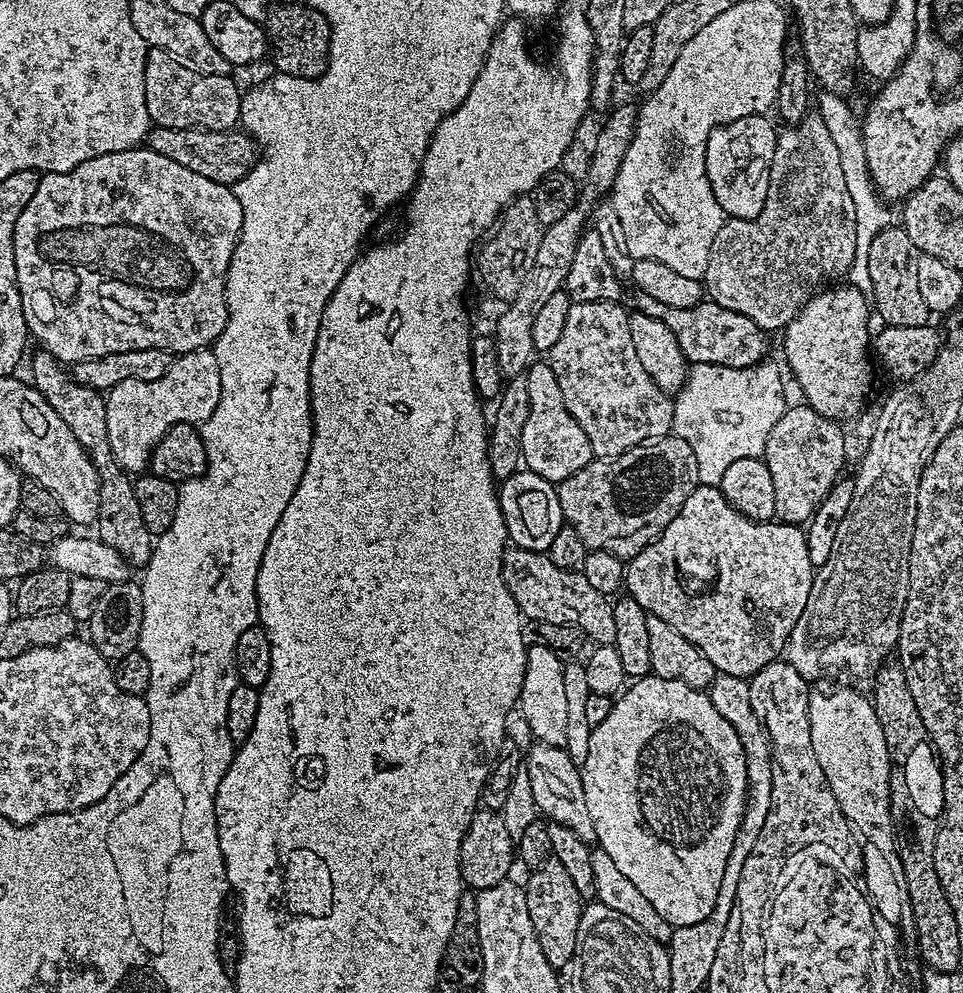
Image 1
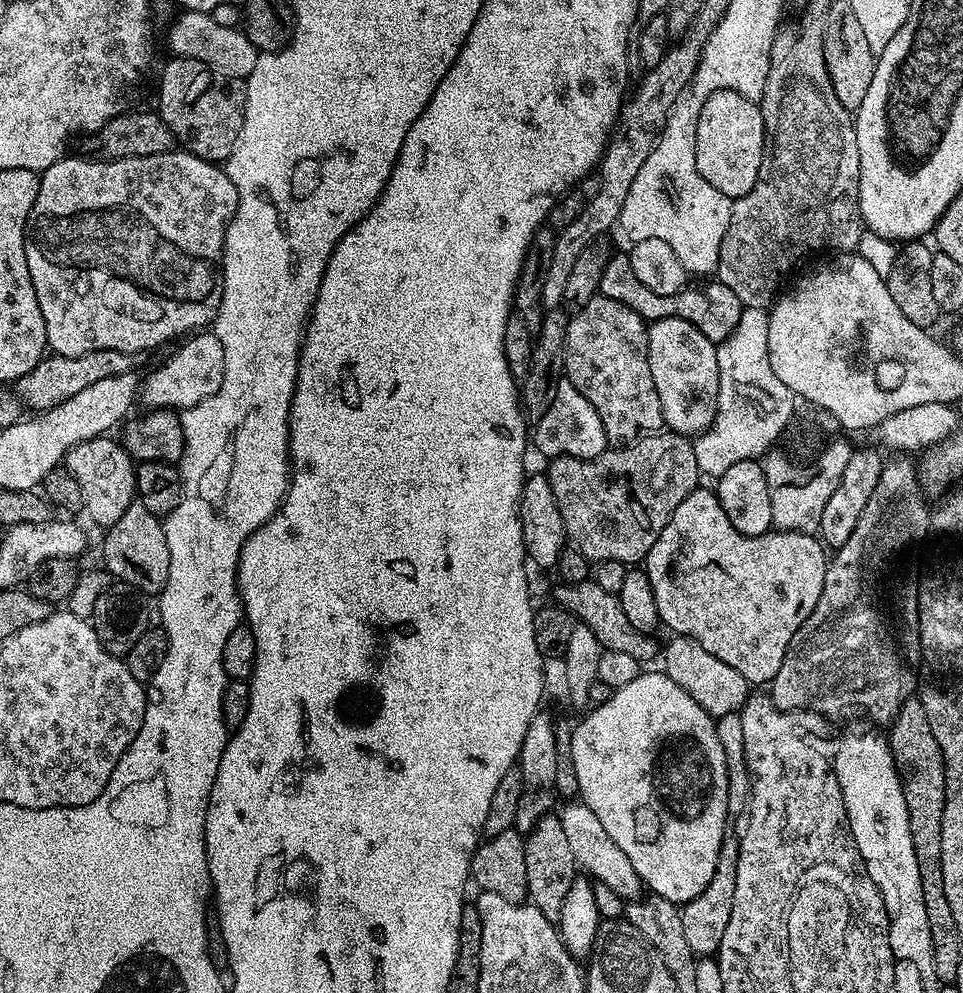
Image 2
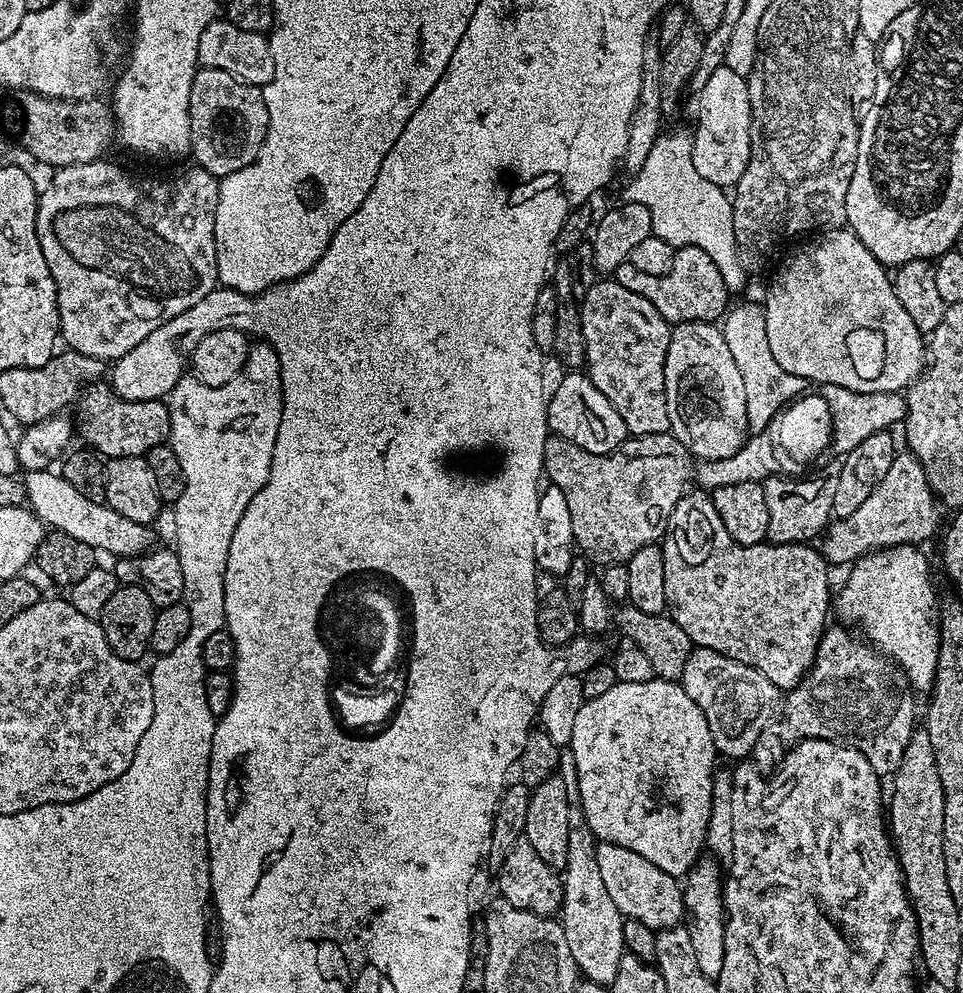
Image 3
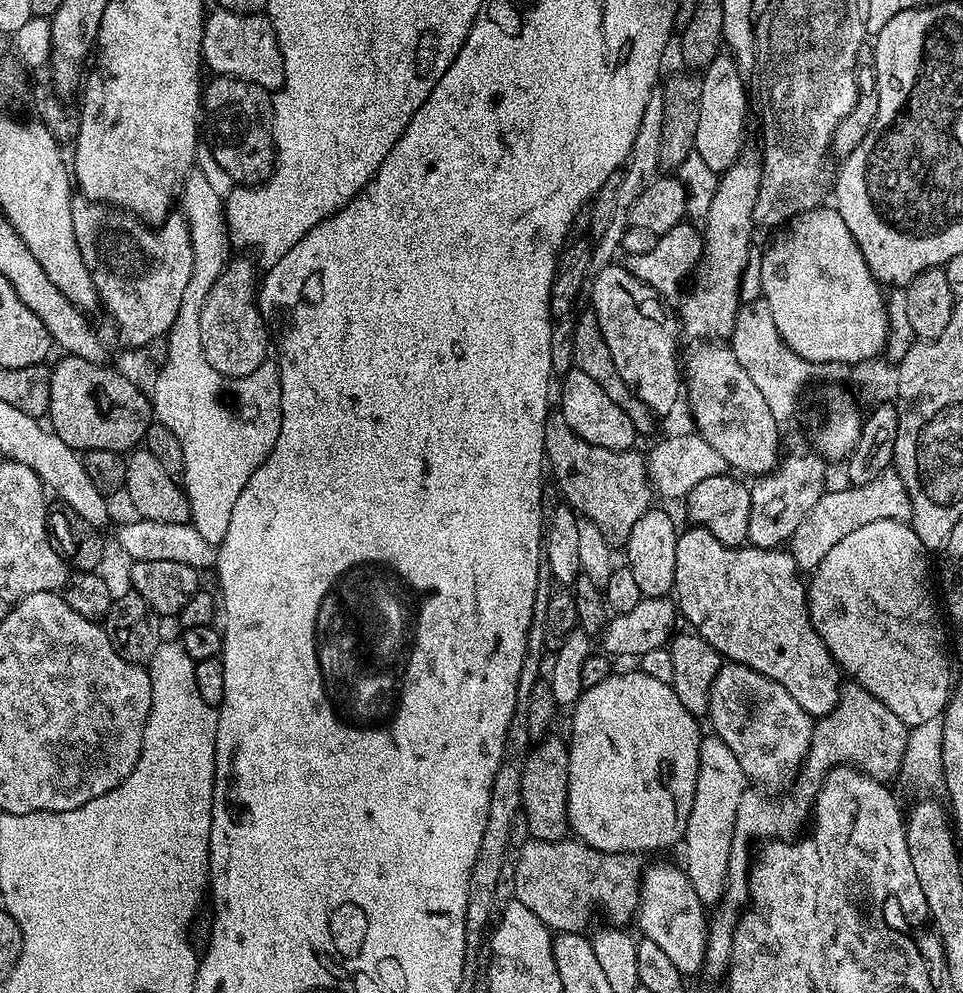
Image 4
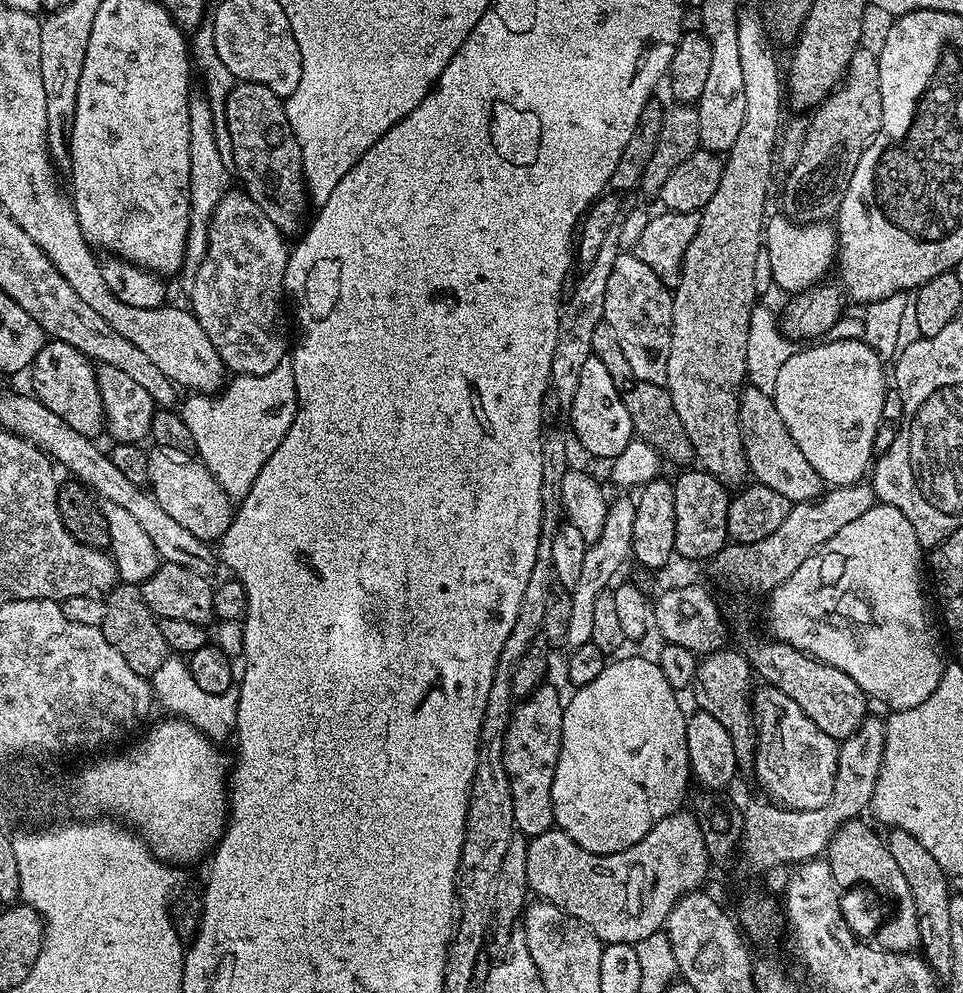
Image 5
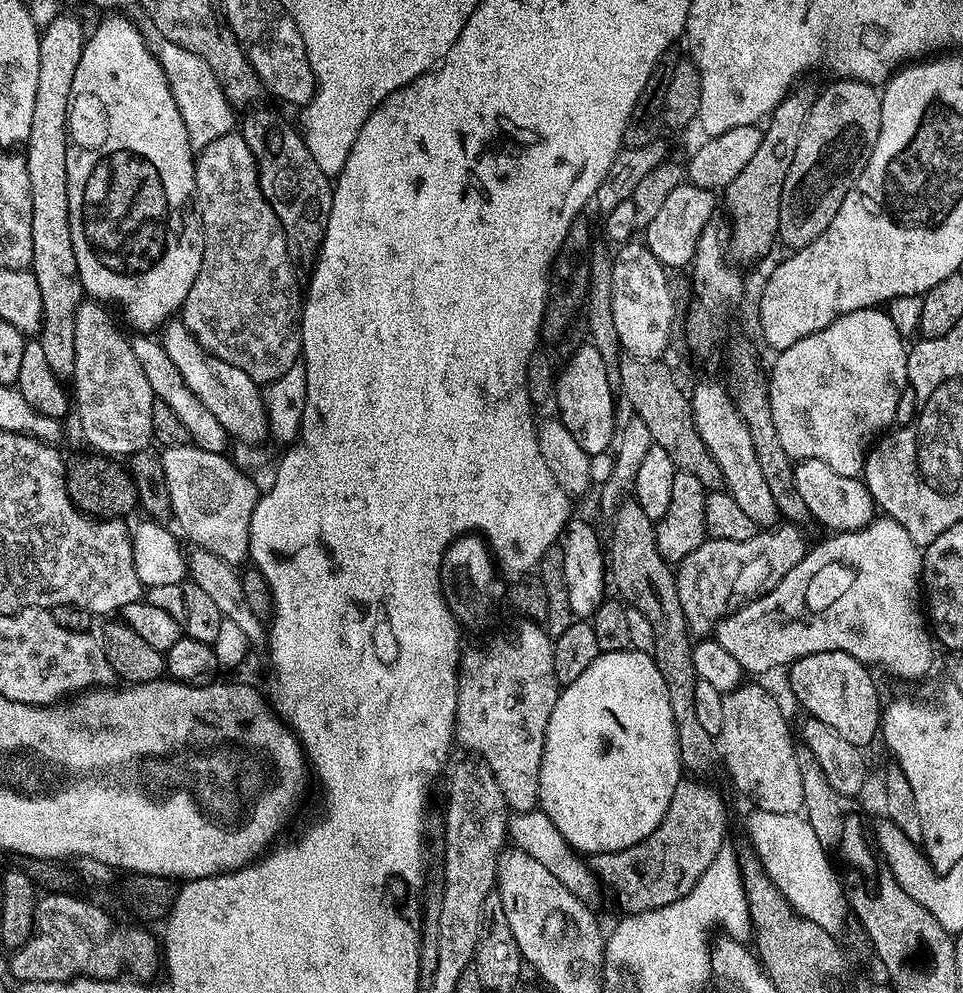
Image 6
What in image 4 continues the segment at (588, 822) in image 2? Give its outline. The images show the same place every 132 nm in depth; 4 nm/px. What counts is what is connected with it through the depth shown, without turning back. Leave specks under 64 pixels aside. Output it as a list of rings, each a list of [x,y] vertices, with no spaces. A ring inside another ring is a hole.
[[[656,864],[653,868],[645,867],[643,869],[640,877],[638,924],[639,920],[640,928],[644,931],[641,933],[650,942],[657,944],[666,954],[666,958],[670,958],[670,962],[674,962],[674,966],[678,966],[680,972],[685,974],[699,973],[703,969],[706,938],[708,937],[708,916],[705,905],[700,902],[698,894],[694,892],[683,867],[676,865],[675,868],[672,864]]]

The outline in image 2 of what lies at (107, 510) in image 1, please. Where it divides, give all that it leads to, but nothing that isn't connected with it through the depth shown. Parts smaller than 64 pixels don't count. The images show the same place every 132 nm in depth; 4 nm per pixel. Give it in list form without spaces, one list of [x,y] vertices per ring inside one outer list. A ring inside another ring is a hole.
[[[138,502],[132,503],[103,533],[104,564],[109,577],[116,576],[121,585],[135,588],[145,597],[155,597],[163,592],[166,578],[170,578],[170,546],[166,546],[166,534],[161,517],[150,514],[146,506]],[[148,595],[148,596],[147,596]]]

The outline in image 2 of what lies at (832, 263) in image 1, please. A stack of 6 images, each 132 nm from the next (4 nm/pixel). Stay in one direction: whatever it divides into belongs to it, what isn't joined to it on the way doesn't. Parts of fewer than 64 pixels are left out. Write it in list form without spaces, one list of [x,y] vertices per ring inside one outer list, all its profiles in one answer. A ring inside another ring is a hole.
[[[781,23],[774,34],[774,46],[770,46],[770,74],[766,78],[766,90],[759,100],[764,123],[764,153],[762,166],[758,170],[758,182],[744,196],[737,196],[732,201],[730,210],[730,226],[726,226],[726,234],[722,238],[722,250],[718,258],[715,275],[720,283],[730,286],[738,297],[738,302],[744,308],[767,309],[777,299],[781,291],[780,283],[784,280],[784,272],[788,272],[799,260],[807,258],[811,252],[832,252],[831,254],[852,254],[859,249],[860,239],[866,231],[864,221],[860,218],[860,159],[858,158],[858,138],[856,137],[856,122],[853,113],[847,112],[838,102],[838,94],[832,85],[830,74],[826,70],[824,57],[823,27],[808,24],[799,28],[796,24]]]

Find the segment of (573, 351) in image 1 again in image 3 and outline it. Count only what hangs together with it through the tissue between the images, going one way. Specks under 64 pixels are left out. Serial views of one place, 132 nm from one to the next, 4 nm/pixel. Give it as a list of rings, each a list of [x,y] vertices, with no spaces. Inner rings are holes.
[[[600,278],[596,284],[586,291],[584,300],[579,301],[580,321],[582,322],[582,338],[584,339],[584,364],[586,375],[606,398],[610,398],[610,406],[622,414],[622,422],[626,422],[632,436],[653,436],[670,429],[670,414],[666,410],[666,350],[670,350],[670,338],[673,325],[668,323],[654,306],[642,294],[634,294],[634,290],[626,290],[615,278]]]

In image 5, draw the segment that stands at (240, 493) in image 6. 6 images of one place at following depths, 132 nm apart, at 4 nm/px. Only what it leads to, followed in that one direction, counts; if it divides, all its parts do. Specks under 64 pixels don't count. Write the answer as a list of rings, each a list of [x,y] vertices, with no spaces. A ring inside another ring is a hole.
[[[153,447],[148,452],[148,484],[158,506],[199,540],[216,542],[226,534],[234,515],[234,501],[199,459],[182,450]]]

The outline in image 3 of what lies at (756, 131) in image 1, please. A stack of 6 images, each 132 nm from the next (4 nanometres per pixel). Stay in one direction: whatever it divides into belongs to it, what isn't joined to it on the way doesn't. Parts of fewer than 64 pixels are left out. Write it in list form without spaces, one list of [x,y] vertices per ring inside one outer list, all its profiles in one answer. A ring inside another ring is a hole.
[[[722,66],[714,70],[710,78],[706,78],[706,86],[702,86],[698,100],[700,109],[696,112],[696,128],[692,138],[694,170],[698,170],[706,182],[714,182],[725,190],[731,189],[742,178],[742,174],[746,174],[752,153],[752,107],[747,79]]]

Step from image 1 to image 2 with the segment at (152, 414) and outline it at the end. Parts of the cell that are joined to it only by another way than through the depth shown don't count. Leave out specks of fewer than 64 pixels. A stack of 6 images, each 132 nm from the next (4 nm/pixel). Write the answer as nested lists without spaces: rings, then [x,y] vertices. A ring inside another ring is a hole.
[[[197,331],[189,335],[184,342],[185,344],[165,364],[160,365],[148,377],[143,377],[138,400],[141,405],[145,404],[145,409],[183,410],[190,406],[198,406],[198,402],[210,398],[210,394],[214,394],[222,386],[222,378],[226,374],[226,354],[222,350],[222,342],[218,342],[215,331]]]

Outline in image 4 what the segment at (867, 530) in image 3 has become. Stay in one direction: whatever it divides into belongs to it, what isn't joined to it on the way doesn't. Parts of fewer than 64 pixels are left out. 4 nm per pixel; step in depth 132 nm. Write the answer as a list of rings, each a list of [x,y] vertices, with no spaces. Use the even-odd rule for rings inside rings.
[[[895,467],[882,470],[878,478],[865,484],[853,484],[843,486],[837,492],[825,491],[818,502],[814,502],[814,510],[802,518],[802,526],[794,530],[790,541],[790,551],[797,569],[801,573],[811,574],[816,567],[834,550],[834,546],[845,543],[855,532],[868,528],[871,524],[880,524],[883,520],[904,520],[911,521],[912,507],[910,498],[906,494],[906,486],[902,478],[896,473]]]

